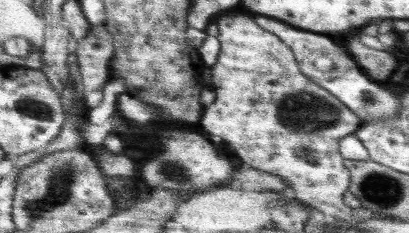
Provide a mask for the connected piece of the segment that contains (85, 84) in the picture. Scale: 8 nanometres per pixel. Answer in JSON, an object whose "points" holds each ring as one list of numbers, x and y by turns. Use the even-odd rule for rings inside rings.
{"points":[[91,26,90,33,77,40,71,58,78,61,84,105,88,110,92,109,102,102,104,86,112,81,108,75,112,59,110,33,104,27]]}

